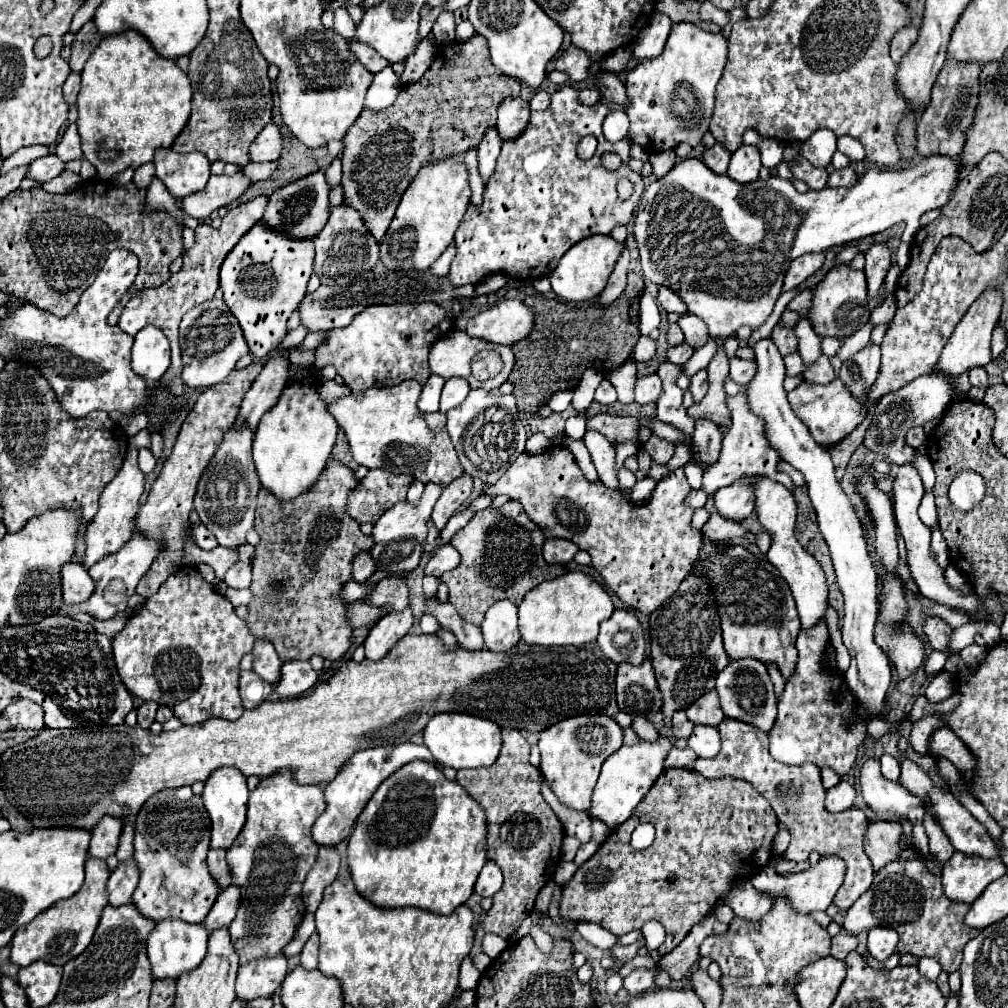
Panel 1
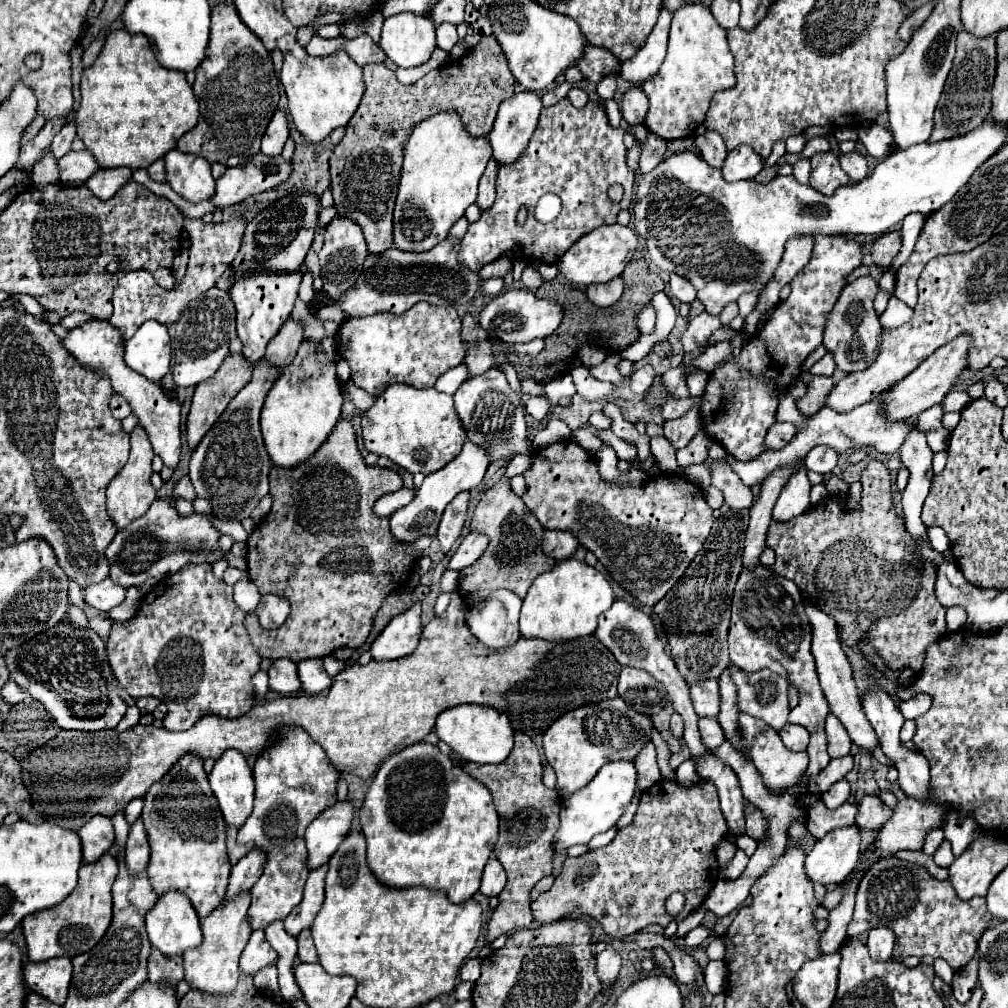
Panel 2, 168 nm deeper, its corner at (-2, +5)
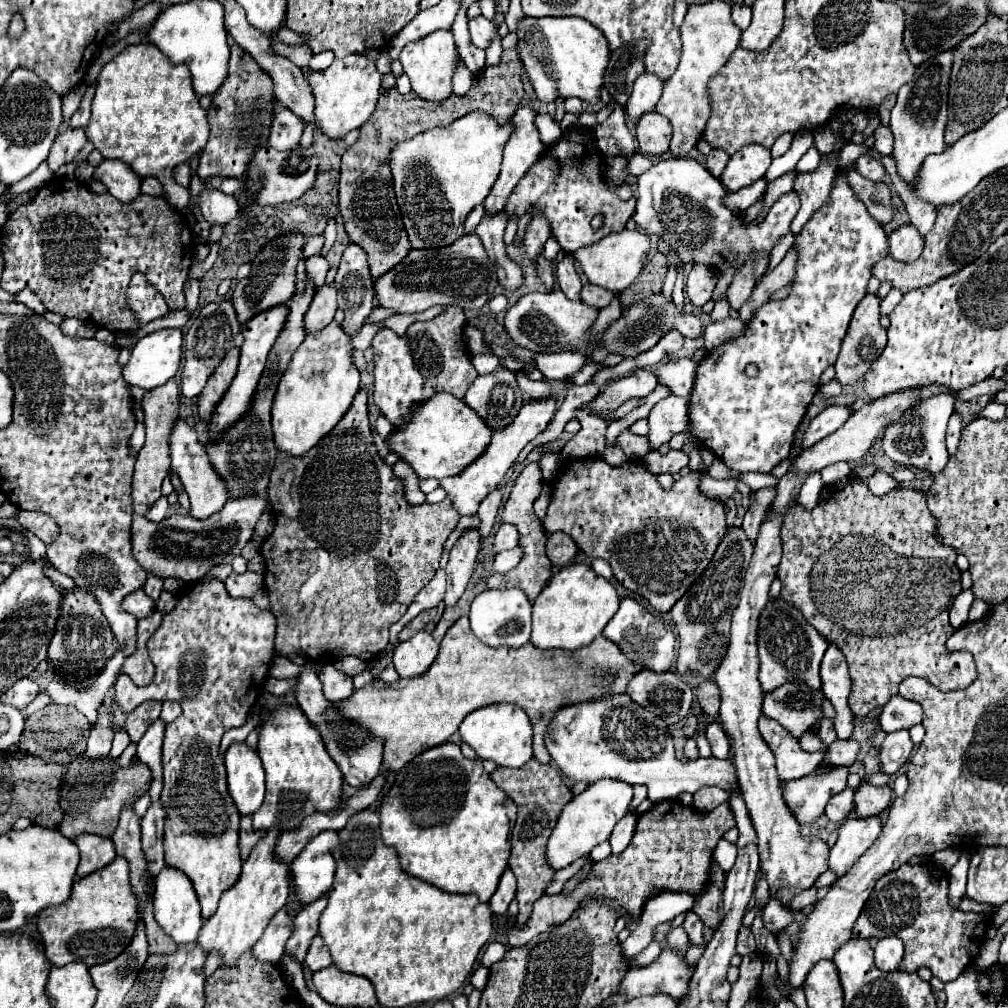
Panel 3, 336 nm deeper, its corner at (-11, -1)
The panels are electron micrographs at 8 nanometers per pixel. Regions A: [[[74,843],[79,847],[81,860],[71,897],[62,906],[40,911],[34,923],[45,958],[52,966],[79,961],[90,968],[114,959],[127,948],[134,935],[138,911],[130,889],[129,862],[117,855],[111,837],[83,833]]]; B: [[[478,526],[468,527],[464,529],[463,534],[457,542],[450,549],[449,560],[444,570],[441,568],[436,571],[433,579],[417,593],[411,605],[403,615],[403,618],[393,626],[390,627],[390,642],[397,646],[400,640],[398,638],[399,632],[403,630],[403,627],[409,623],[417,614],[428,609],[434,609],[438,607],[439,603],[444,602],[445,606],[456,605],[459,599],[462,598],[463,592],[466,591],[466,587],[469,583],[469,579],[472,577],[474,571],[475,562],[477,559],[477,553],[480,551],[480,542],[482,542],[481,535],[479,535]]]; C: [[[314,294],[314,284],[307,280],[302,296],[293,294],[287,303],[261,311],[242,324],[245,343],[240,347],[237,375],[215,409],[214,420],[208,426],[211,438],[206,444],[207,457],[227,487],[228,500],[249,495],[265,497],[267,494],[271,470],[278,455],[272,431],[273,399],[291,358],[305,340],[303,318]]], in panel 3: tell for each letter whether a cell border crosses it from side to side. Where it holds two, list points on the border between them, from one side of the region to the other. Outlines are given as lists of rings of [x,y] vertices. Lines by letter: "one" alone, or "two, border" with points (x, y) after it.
A: two, border (117, 857), (105, 866), (77, 879)
B: two, border (444, 569), (446, 581), (443, 601)
C: two, border (287, 303), (287, 318), (268, 352), (247, 409), (238, 419), (234, 419), (211, 437)

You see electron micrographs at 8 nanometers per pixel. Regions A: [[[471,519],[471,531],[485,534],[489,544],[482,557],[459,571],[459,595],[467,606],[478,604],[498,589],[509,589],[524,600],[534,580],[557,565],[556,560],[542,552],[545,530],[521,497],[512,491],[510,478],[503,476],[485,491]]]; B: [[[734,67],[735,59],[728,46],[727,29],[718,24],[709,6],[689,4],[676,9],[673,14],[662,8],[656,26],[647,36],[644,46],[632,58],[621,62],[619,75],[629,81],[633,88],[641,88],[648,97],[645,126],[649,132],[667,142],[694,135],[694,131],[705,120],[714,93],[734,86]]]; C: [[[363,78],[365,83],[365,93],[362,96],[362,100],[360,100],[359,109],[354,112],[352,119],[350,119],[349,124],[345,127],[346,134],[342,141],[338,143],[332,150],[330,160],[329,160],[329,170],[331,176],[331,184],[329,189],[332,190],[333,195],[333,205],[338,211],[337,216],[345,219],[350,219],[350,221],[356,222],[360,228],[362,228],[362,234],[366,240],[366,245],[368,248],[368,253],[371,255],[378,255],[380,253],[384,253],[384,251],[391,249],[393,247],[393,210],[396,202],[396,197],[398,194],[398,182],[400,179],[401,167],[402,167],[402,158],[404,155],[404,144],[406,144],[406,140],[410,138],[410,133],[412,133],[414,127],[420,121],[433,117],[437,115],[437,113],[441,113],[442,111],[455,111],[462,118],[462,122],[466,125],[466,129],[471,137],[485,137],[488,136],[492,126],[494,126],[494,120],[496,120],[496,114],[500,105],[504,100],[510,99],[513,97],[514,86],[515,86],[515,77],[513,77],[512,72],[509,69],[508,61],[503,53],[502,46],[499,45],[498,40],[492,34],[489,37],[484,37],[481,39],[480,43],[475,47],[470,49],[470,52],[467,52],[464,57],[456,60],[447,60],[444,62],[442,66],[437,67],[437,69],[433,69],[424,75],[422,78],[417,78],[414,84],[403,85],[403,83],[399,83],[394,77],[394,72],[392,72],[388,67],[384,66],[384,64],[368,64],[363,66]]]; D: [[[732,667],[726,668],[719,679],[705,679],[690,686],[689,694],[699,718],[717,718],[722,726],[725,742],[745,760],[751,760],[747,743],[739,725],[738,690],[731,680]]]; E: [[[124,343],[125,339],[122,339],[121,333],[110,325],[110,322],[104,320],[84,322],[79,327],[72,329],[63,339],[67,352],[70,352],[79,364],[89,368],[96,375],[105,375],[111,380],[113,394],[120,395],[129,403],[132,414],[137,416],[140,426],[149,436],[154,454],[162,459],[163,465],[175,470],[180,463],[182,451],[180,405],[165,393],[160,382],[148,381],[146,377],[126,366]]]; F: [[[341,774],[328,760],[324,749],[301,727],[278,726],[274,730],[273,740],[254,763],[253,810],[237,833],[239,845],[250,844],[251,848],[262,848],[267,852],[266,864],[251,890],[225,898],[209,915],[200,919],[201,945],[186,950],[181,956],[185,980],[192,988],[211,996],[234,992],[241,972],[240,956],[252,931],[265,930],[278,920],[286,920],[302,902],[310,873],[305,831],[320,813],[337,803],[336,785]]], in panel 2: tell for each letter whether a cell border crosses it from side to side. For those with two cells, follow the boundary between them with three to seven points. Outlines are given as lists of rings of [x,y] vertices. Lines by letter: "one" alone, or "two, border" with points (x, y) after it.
A: one
B: two, border (673, 14), (669, 24), (668, 41), (663, 61), (659, 69), (641, 87)
C: one
D: two, border (717, 679), (719, 689), (719, 711), (717, 718)
E: one
F: two, border (251, 890), (246, 918), (252, 930)

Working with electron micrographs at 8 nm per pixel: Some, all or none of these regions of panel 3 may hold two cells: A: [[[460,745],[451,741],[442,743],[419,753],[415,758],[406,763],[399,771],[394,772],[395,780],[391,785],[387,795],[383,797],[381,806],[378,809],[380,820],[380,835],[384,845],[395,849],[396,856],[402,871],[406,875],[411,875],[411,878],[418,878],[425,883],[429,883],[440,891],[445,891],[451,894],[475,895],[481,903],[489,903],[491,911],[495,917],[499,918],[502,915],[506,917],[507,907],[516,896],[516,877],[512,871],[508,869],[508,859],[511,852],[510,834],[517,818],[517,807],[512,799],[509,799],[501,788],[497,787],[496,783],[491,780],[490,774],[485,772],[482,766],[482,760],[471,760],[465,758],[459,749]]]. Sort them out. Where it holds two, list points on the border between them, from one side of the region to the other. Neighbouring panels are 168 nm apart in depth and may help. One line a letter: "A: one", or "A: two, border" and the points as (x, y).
A: two, border (507, 868), (500, 875), (497, 886), (488, 902)

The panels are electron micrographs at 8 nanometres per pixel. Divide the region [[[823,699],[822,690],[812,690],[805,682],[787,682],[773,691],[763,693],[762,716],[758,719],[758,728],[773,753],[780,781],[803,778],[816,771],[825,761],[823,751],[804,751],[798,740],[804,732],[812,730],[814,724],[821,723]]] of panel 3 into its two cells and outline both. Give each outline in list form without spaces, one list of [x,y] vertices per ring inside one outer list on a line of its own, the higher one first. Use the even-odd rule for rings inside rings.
[[[787,682],[763,693],[762,716],[777,721],[793,737],[800,738],[814,724],[821,723],[822,690],[812,690],[805,682]]]
[[[761,716],[758,719],[758,728],[773,753],[780,781],[803,778],[816,771],[825,761],[823,751],[804,751],[798,738],[793,737],[773,719]]]

